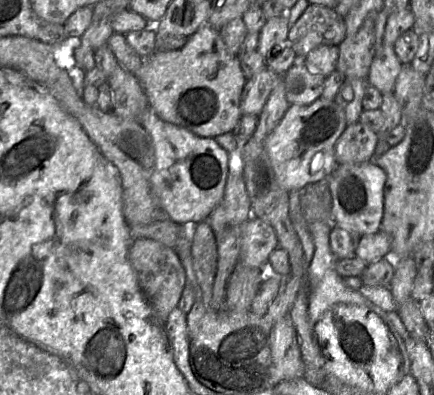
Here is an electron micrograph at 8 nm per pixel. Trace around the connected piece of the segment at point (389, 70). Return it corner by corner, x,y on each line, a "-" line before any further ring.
383,41
381,48
375,51
368,76
369,84
381,93
394,93
396,80
403,65
394,51
394,46

